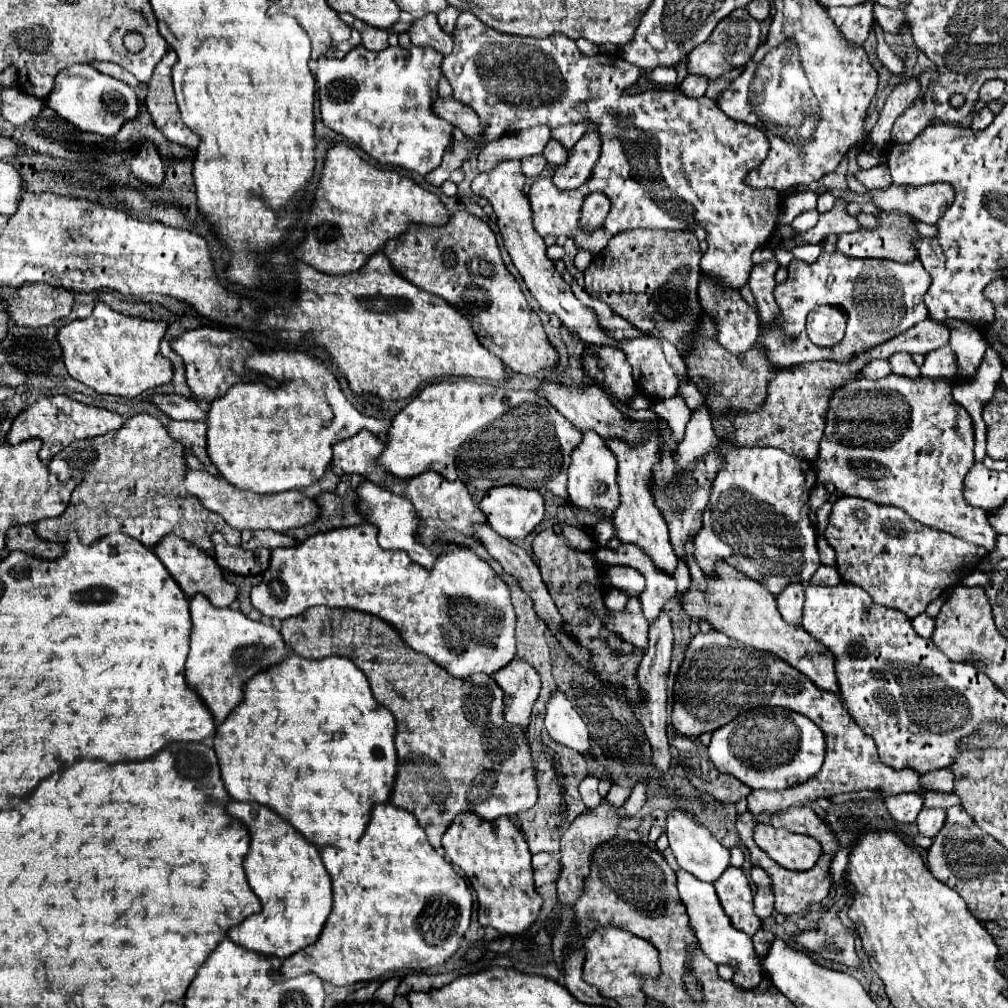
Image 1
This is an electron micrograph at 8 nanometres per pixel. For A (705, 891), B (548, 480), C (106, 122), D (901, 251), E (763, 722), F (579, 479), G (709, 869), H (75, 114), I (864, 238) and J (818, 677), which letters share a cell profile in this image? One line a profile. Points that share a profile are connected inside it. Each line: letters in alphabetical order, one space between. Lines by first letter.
A
B
C H
D I
E
F
G
J

